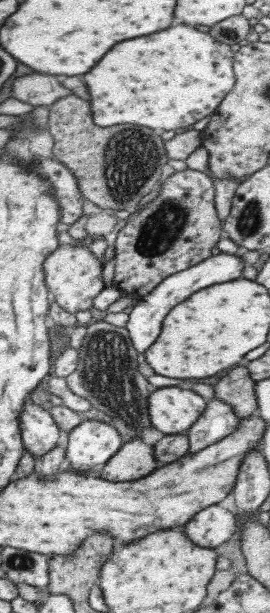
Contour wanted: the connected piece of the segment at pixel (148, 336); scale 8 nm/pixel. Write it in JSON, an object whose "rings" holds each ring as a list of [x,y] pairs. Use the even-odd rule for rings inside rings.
{"rings":[[[240,252],[233,255],[218,253],[181,272],[174,272],[159,281],[159,284],[153,287],[152,291],[139,298],[138,302],[132,306],[132,310],[129,312],[129,320],[127,320],[125,330],[128,331],[135,353],[144,355],[143,352],[147,351],[149,345],[154,342],[157,334],[159,334],[159,328],[161,328],[161,320],[169,312],[169,308],[173,308],[175,304],[183,302],[189,294],[193,294],[193,292],[197,292],[197,290],[201,290],[205,286],[241,278],[241,271],[244,265],[245,263],[240,259]]]}

